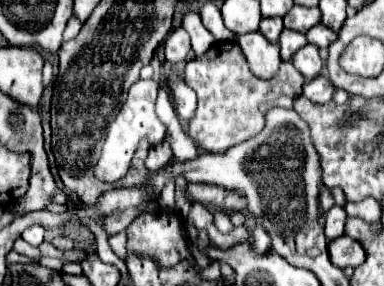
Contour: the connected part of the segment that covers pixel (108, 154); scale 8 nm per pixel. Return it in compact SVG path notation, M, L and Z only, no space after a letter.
M139 79L132 85L130 92L128 92L128 98L126 98L126 104L120 108L116 120L108 126L108 138L106 138L102 156L96 164L96 170L94 170L96 178L100 178L104 182L116 182L116 180L124 178L140 140L148 140L148 144L154 146L154 144L160 144L166 138L166 126L156 116L158 88L160 88L160 84L154 79Z

